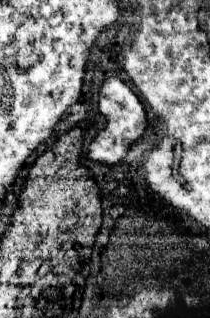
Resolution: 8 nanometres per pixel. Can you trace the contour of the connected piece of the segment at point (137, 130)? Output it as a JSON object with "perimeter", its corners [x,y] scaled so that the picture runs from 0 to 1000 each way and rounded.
{"perimeter":[[[514,236],[495,255],[486,255],[486,274],[476,274],[476,299],[467,299],[467,349],[476,362],[505,374],[505,393],[495,406],[457,425],[457,437],[429,450],[429,469],[419,469],[419,500],[438,506],[467,506],[467,513],[562,513],[600,475],[619,469],[619,456],[638,443],[667,437],[667,425],[686,418],[695,406],[695,355],[686,355],[686,330],[667,324],[657,299],[600,274],[600,261],[552,242],[552,236]]]}

